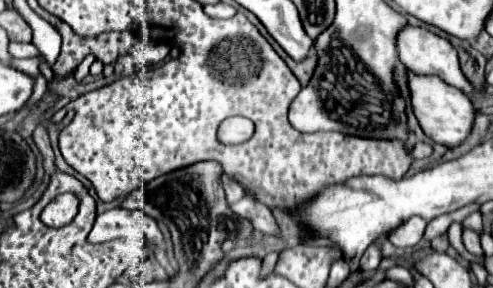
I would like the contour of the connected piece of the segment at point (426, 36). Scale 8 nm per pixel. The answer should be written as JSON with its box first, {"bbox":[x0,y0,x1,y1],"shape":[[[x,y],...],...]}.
{"bbox":[396,26,474,96],"shape":[[[406,26],[406,30],[402,30],[398,34],[396,40],[398,46],[398,54],[400,54],[400,62],[414,74],[426,74],[426,76],[438,76],[442,78],[446,84],[460,88],[464,94],[472,96],[474,94],[474,86],[470,84],[470,80],[464,76],[460,62],[458,62],[458,52],[456,48],[442,36],[432,34],[430,30],[424,28],[414,28],[414,26]]]}

